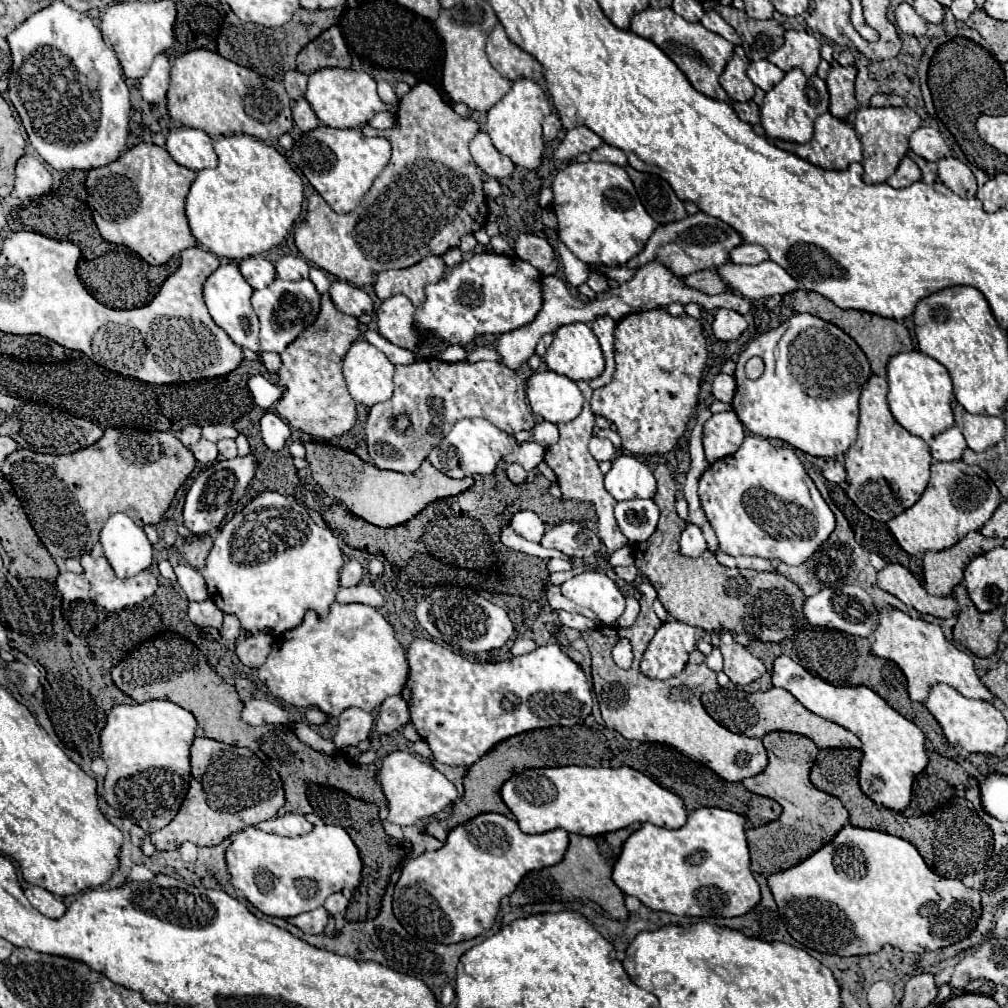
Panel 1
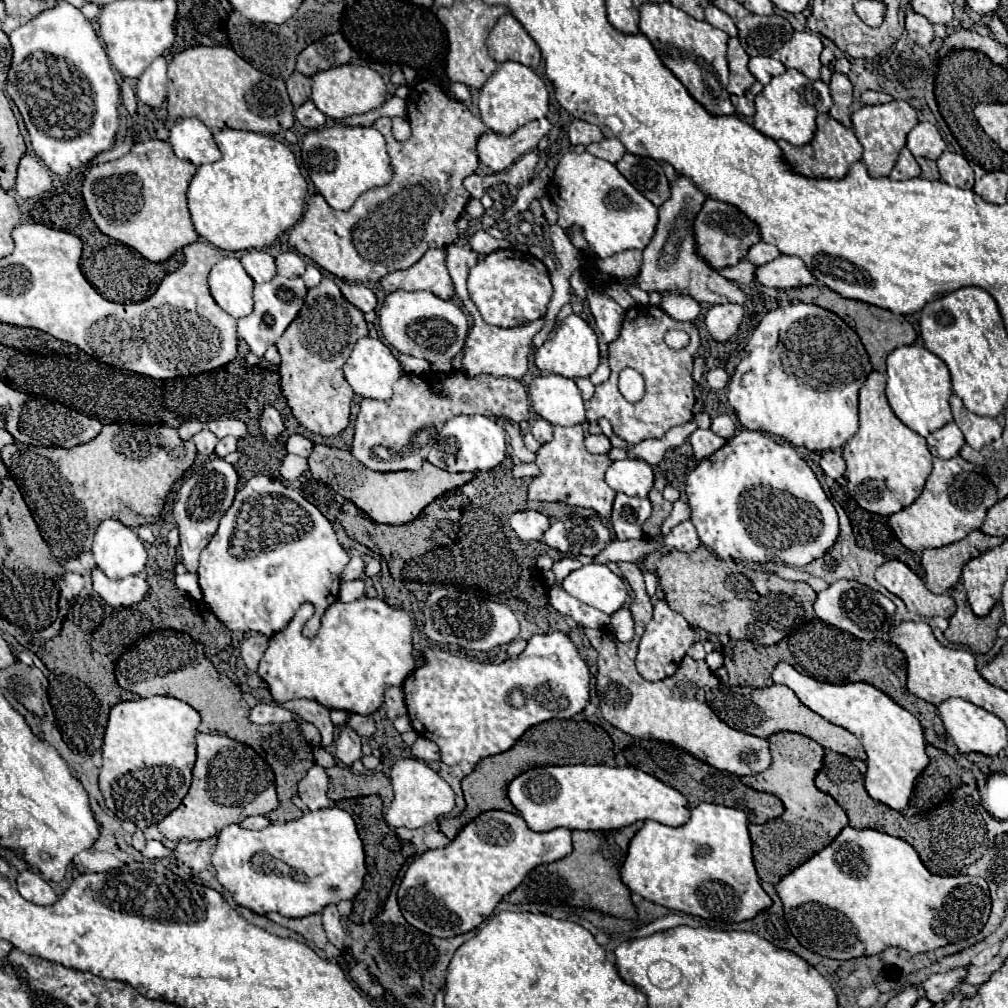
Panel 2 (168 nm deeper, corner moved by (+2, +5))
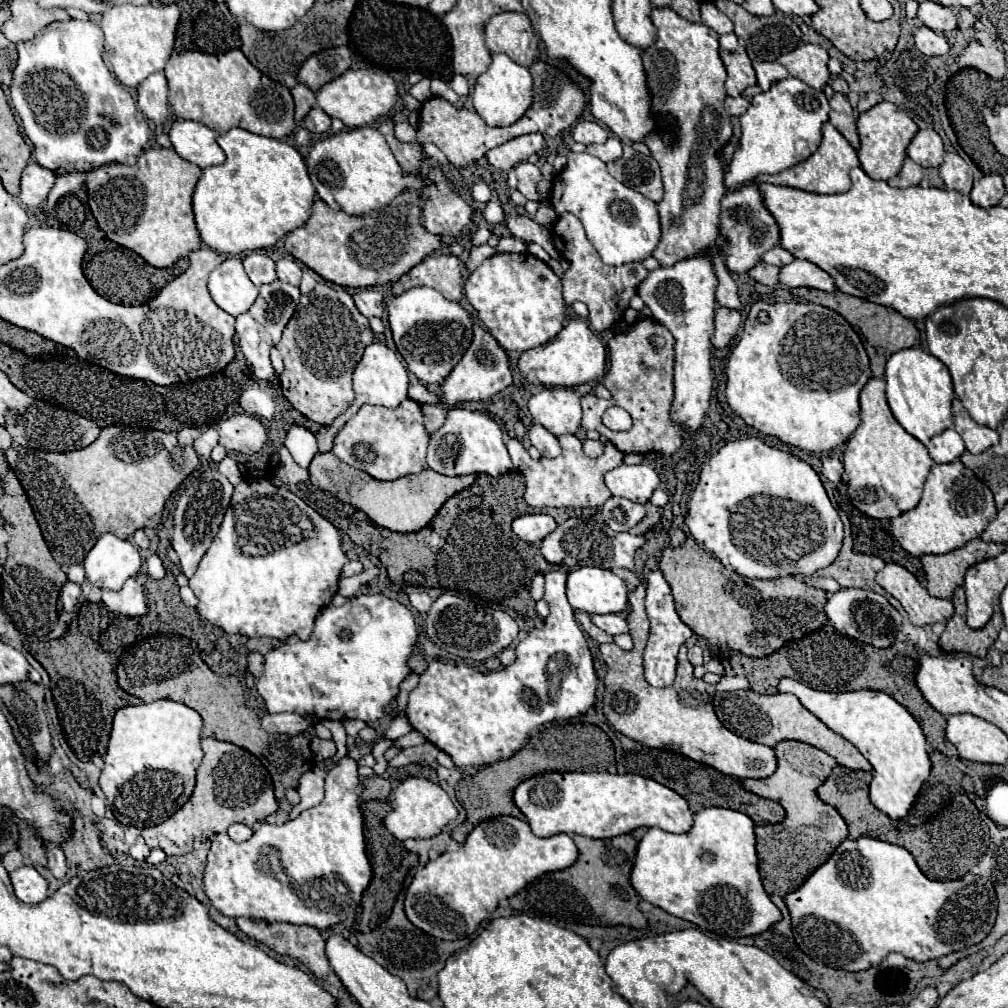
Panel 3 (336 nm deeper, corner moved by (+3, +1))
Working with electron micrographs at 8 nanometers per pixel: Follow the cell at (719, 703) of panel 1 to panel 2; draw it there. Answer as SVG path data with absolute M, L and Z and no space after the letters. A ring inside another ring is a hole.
M721 684L707 692L707 704L727 726L731 726L735 730L741 730L741 732L747 732L753 736L761 736L761 738L769 738L771 734L781 732L781 730L799 732L799 734L813 738L823 748L829 748L833 752L845 754L849 758L859 758L859 760L867 758L861 742L849 730L827 722L825 718L815 714L813 710L809 710L805 704L801 704L801 700L795 696L795 692L787 686L773 684L769 688L757 690L757 688L739 688L739 686L723 686Z

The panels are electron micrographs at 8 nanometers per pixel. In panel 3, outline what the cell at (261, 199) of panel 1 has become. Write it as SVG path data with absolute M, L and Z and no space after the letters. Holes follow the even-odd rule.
M232 128L218 136L220 148L226 152L226 162L202 170L198 190L194 190L194 214L200 238L220 254L240 254L246 250L260 250L274 246L282 236L306 224L312 216L312 202L316 190L308 178L308 170L300 152L276 138L258 136L244 128Z

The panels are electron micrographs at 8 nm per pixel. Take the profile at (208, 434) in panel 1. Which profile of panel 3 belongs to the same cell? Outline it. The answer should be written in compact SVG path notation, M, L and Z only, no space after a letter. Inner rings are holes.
M234 414L216 426L226 450L256 454L268 440L268 428L252 414Z

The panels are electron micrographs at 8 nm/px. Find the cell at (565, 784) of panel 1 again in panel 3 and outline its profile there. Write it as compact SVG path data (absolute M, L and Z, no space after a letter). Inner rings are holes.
M546 772L522 782L516 788L514 800L536 836L566 832L586 838L614 838L642 826L658 826L672 834L684 834L694 824L688 802L680 794L638 774Z

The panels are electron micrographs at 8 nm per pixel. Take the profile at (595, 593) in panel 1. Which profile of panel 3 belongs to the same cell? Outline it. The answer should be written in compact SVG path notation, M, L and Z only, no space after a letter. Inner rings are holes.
M584 566L568 574L568 602L590 614L616 614L628 604L628 588L612 570Z

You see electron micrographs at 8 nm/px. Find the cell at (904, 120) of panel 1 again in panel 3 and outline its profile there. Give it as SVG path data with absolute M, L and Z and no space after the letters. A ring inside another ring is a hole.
M880 102L872 106L868 112L860 114L858 118L858 134L860 134L858 158L860 158L862 170L874 180L890 180L892 176L896 176L906 158L906 148L916 132L918 132L918 126L912 122L912 118L904 110L896 108L896 104L892 102Z

